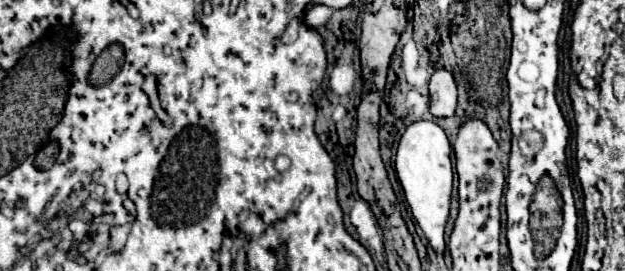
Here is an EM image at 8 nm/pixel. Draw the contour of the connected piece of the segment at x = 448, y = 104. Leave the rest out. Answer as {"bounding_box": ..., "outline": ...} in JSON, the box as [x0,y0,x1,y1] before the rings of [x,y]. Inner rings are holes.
{"bounding_box":[429,69,457,117],"outline":[[[439,69],[433,73],[429,81],[429,99],[431,113],[435,117],[453,117],[457,105],[457,85],[447,69]]]}

